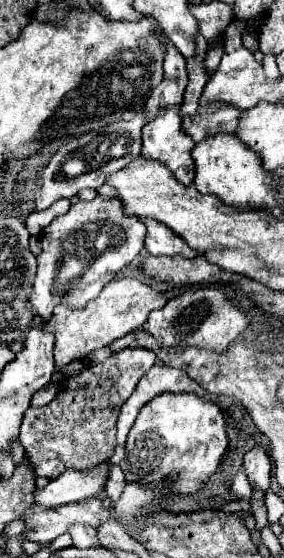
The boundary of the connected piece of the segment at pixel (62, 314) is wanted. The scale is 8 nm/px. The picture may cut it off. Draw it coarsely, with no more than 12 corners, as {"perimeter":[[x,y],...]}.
{"perimeter":[[124,276],[84,310],[56,306],[46,330],[62,370],[168,302]]}

